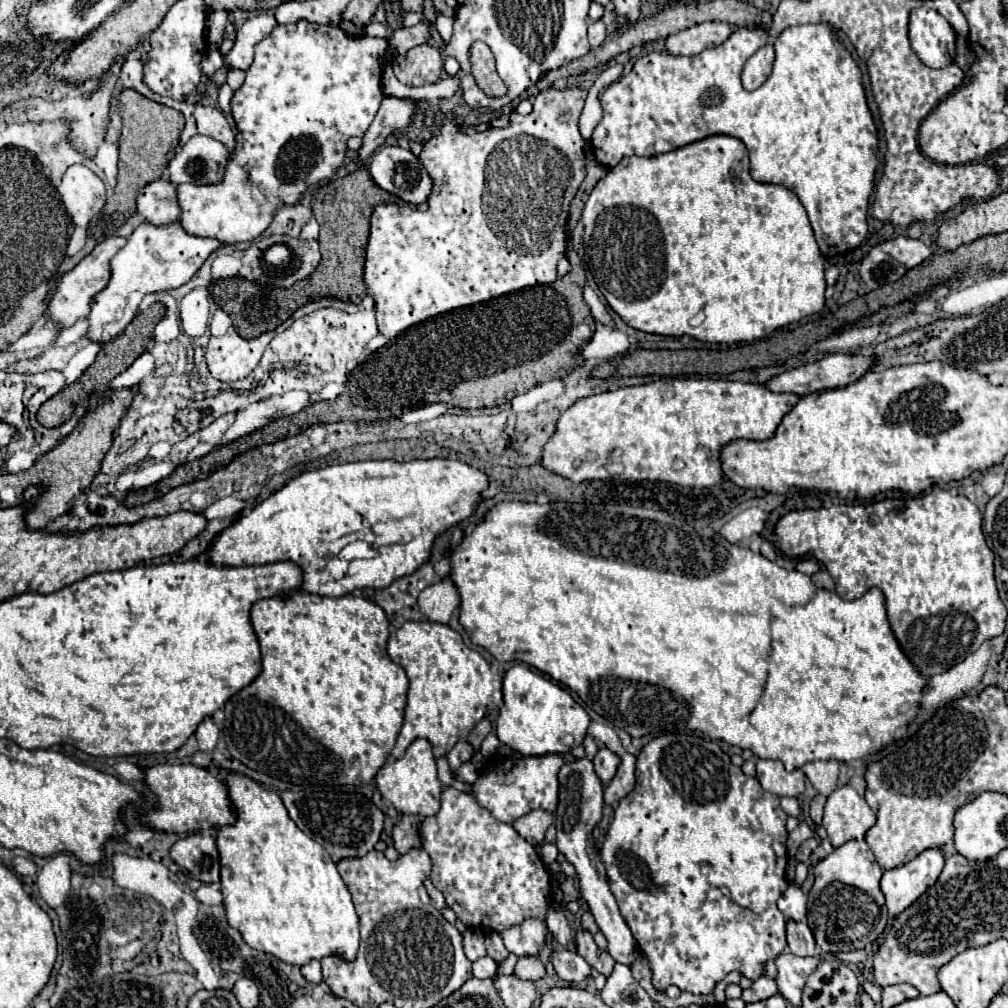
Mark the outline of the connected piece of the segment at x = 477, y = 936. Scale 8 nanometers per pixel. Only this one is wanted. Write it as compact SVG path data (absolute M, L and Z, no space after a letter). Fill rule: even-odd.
M468 929L464 933L464 953L470 961L476 961L486 955L484 949L484 933L480 929Z

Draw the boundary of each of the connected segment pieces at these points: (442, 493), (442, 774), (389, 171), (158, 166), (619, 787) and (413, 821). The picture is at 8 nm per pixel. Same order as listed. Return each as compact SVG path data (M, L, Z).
M428 459L428 461L358 461L332 465L316 471L306 471L286 483L280 491L272 493L248 515L236 519L224 529L208 549L214 565L264 565L276 561L294 561L304 571L302 589L316 595L330 595L332 577L324 571L326 561L336 557L348 543L366 541L378 551L378 579L376 589L388 587L398 577L414 573L424 561L428 561L434 539L444 535L454 525L476 515L482 491L490 487L490 479L484 471L452 459Z
M442 757L442 759L438 761L438 779L440 779L440 783L442 783L444 787L453 787L459 791L471 794L470 784L467 785L459 782L452 777L452 773L450 773L450 769L448 769L448 763L446 763L446 757Z
M380 147L370 163L370 175L378 187L406 203L420 205L428 199L432 181L412 151L402 147Z
M122 89L120 93L120 115L122 115L122 135L120 135L120 161L118 161L118 183L114 195L106 201L108 213L122 213L132 217L136 211L138 191L150 181L160 179L162 171L168 165L170 149L176 149L180 133L184 129L182 113L150 101L134 89Z
M626 753L622 757L622 763L618 765L616 777L604 787L604 803L608 805L618 803L622 797L626 797L634 789L634 783L636 783L634 771L636 771L636 757Z
M404 815L402 821L394 827L392 839L394 839L394 847L398 849L398 853L408 853L412 847L420 847L418 823L420 823L420 817Z

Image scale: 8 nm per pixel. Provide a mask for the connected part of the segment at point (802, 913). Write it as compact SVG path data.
M790 885L786 893L778 899L778 909L792 921L806 919L806 895L800 891L798 885Z

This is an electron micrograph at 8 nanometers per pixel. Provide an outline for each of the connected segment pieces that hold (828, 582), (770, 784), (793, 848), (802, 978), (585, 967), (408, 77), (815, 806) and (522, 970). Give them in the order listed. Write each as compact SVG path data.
M822 567L818 573L814 573L812 575L812 581L814 581L814 585L816 587L820 587L820 589L828 589L828 591L834 591L834 581L832 581L832 577L828 575L828 571Z
M764 761L756 763L756 777L768 793L778 797L798 797L804 793L804 773L800 769L788 773L782 761Z
M801 822L799 826L794 830L789 832L788 838L787 838L787 852L788 852L788 858L789 868L794 868L796 863L794 861L794 855L796 851L798 850L798 847L803 843L805 840L809 839L812 836L812 831L807 823Z
M786 951L776 959L778 991L790 1005L794 1005L794 1007L800 1005L804 983L808 979L808 975L816 969L818 963L820 963L818 957L798 957L798 955L786 953Z
M556 949L550 953L550 961L558 977L564 979L566 983L578 983L592 977L592 967L576 951Z
M424 43L424 45L412 47L404 55L394 57L392 69L398 81L404 85L410 85L410 87L432 85L442 75L444 59L436 47Z
M816 795L816 797L812 799L812 803L810 803L810 817L812 817L812 821L814 821L816 825L820 825L820 821L822 821L824 803L826 803L826 797L822 797L822 795Z
M520 957L518 963L516 963L514 973L520 979L538 981L538 979L544 979L546 977L546 965L534 965L534 957Z

